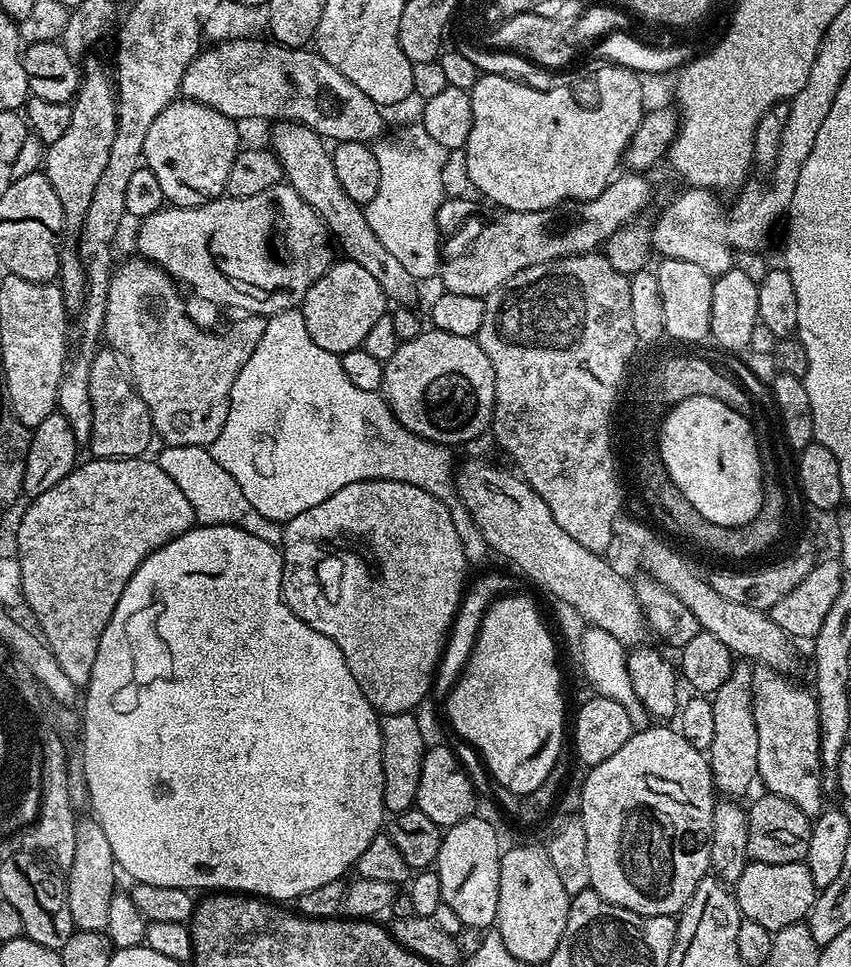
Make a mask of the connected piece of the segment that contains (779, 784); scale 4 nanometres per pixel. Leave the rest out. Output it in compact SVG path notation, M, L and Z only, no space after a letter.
M757 663L752 670L754 724L758 726L758 780L768 787L765 789L769 793L785 796L798 810L815 818L825 807L818 706L815 695L795 684L790 676L762 663Z

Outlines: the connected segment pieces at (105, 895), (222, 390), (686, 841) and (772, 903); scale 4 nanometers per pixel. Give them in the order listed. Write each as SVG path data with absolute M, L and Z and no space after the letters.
M95 818L87 819L81 819L76 826L74 862L66 870L66 895L70 902L72 923L79 931L104 932L106 910L110 910L110 898L118 890L118 865L106 834L102 834L102 826Z
M135 259L126 261L121 268L119 265L112 273L103 339L126 361L136 393L146 402L153 433L170 447L208 448L226 426L234 378L246 366L246 358L254 354L265 317L241 315L236 328L225 336L203 332L188 317L177 281L152 261Z
M656 726L660 728L644 728L633 731L632 736L617 752L606 758L606 762L598 762L598 766L587 769L583 774L584 785L580 788L580 812L578 818L586 830L586 862L590 865L590 888L597 892L606 902L614 902L614 906L622 906L626 910L634 910L643 916L671 916L683 912L689 898L694 894L698 882L709 875L712 859L710 858L710 838L712 837L712 819L714 806L718 799L716 785L712 782L712 766L703 751L695 749L683 737L683 734L672 726Z
M752 860L746 866L746 870L742 870L742 878L736 880L734 895L743 919L758 922L758 926L766 926L766 930L774 934L786 926L807 921L808 912L816 901L818 889L807 863L775 864Z

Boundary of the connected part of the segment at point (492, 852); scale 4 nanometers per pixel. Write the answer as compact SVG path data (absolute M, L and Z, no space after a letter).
M479 814L467 816L441 835L434 871L442 886L442 902L458 914L465 929L488 930L498 914L498 874L502 843L496 828Z

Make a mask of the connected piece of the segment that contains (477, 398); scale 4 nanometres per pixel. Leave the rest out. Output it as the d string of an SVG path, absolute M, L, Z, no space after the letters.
M429 327L420 332L418 338L401 342L398 350L394 350L394 358L383 361L383 366L382 395L398 418L398 422L406 426L406 430L445 446L464 444L467 440L489 431L492 411L496 405L494 366L490 366L486 350L482 350L482 346L475 338L462 334L446 334L446 330Z

